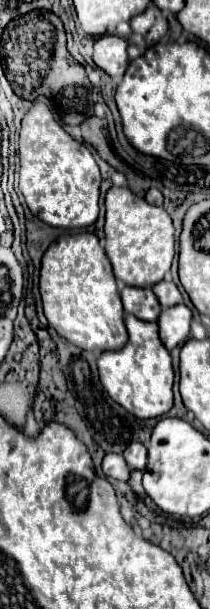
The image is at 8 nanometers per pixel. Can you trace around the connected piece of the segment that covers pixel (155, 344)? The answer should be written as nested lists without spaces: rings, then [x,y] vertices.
[[[126,315],[124,323],[128,327],[128,341],[118,351],[104,351],[98,357],[98,371],[100,381],[106,393],[122,405],[128,413],[138,419],[160,417],[172,409],[172,383],[174,383],[174,369],[168,349],[162,345],[158,337],[158,323],[156,321],[138,321],[134,315]]]

